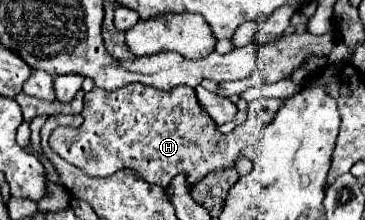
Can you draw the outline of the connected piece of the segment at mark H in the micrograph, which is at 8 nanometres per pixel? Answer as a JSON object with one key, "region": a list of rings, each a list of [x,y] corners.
{"region":[[[136,83],[112,92],[94,87],[84,95],[82,127],[58,127],[50,137],[50,147],[62,159],[92,177],[108,177],[118,169],[130,169],[146,183],[168,189],[172,179],[184,173],[186,185],[194,187],[208,173],[234,167],[242,149],[260,139],[264,127],[274,119],[280,103],[282,101],[278,99],[252,101],[246,121],[230,135],[222,135],[218,127],[202,115],[194,89],[187,85],[178,85],[168,91]]]}

